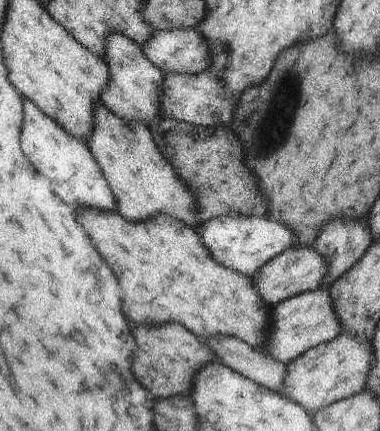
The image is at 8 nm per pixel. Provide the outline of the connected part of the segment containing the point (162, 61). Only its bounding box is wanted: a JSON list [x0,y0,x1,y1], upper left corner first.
[142,28,211,76]

